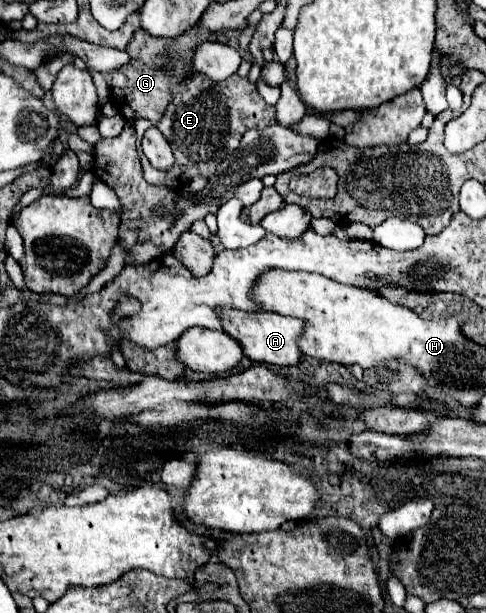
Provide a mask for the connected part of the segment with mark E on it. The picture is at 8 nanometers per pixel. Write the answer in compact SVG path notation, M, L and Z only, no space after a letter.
M191 74L181 84L175 86L171 102L159 122L155 124L149 120L135 122L137 144L141 142L143 132L149 126L157 126L161 134L167 138L167 142L171 144L175 154L175 166L167 172L161 172L155 170L139 150L145 180L155 186L181 188L189 184L189 180L193 180L195 176L211 178L217 172L221 160L227 158L239 146L245 130L267 128L271 124L277 124L275 106L269 106L261 98L261 94L257 92L257 84L253 84L249 78L241 78L239 74L235 74L223 82L213 82L205 74Z

